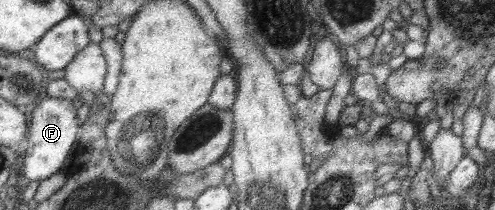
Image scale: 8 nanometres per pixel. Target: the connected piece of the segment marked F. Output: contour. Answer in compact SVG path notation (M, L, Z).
M48 96L42 98L33 108L26 135L27 148L20 169L24 179L40 181L58 171L79 131L76 109L69 99Z

